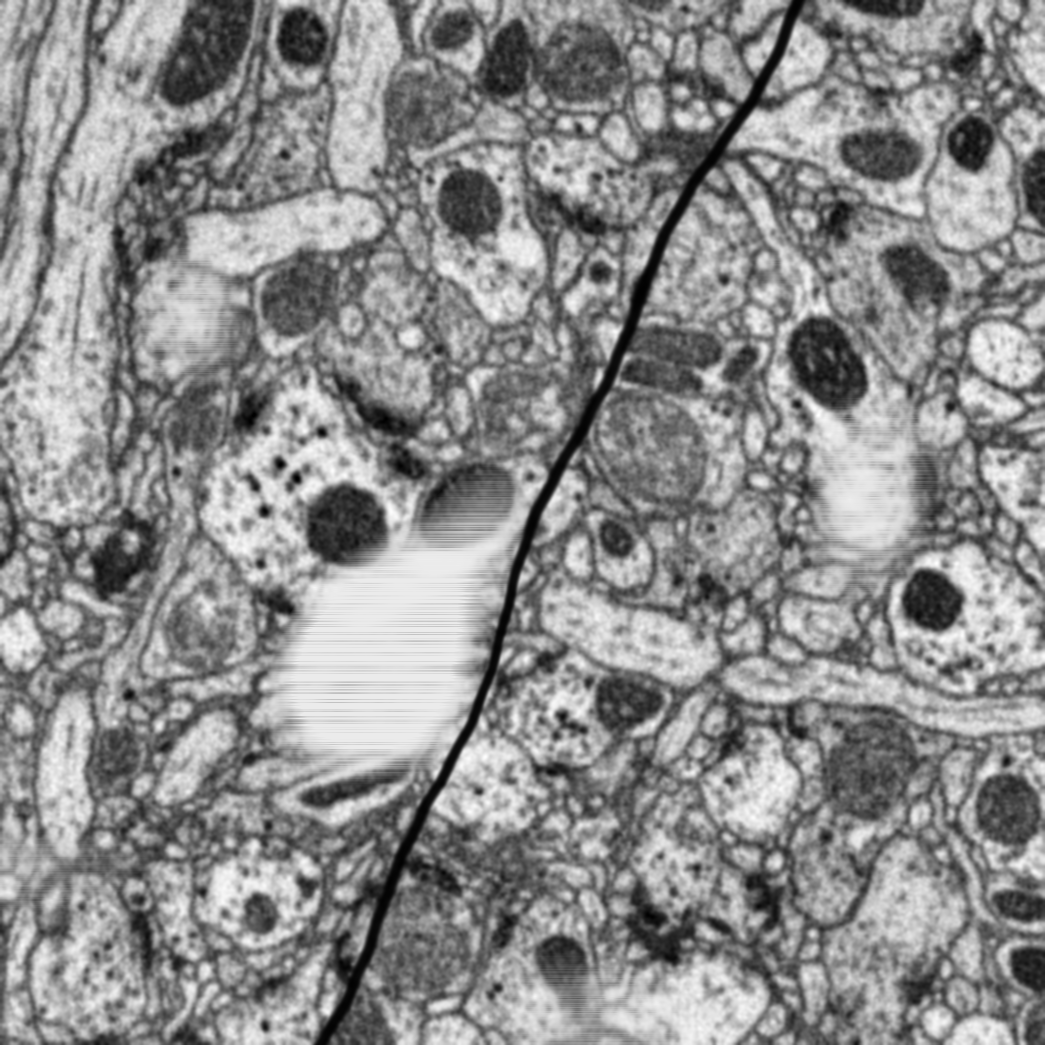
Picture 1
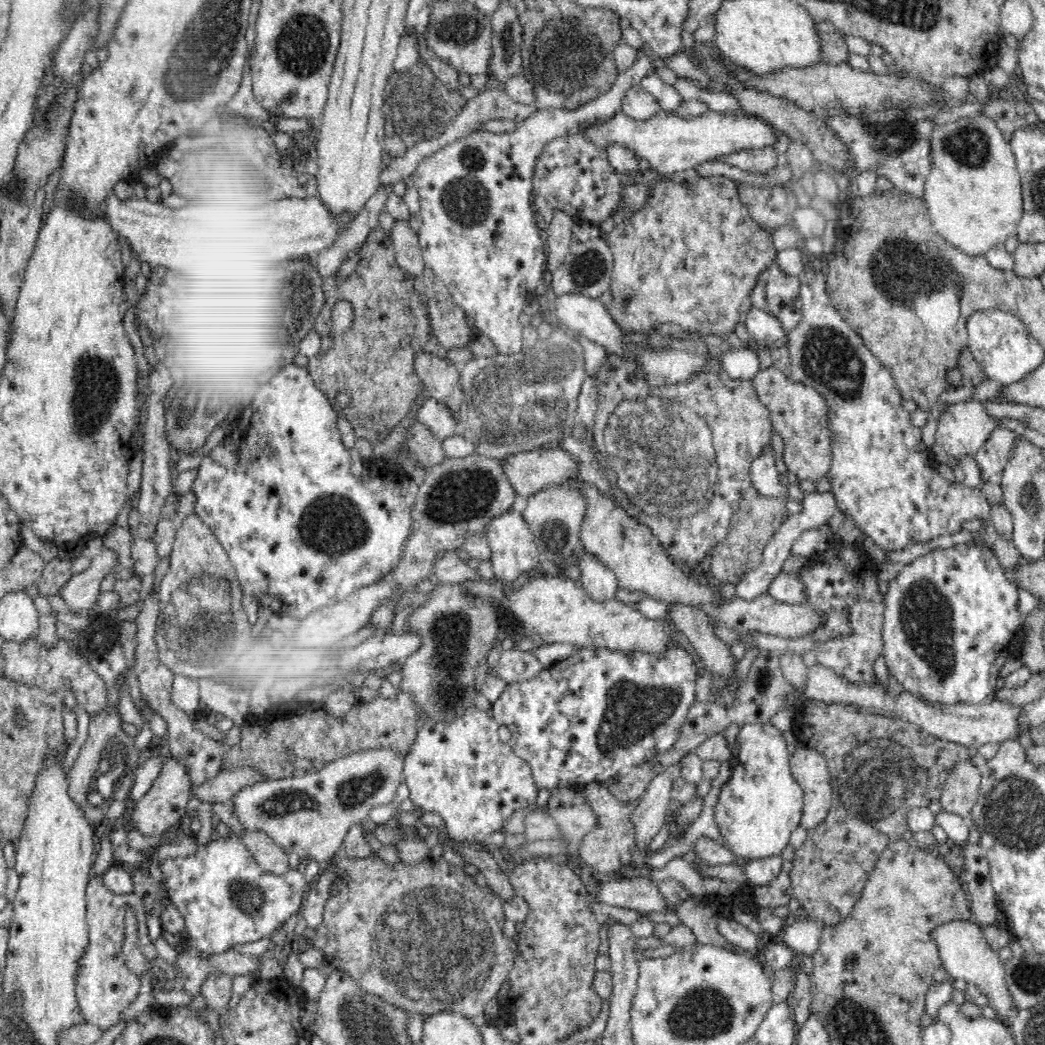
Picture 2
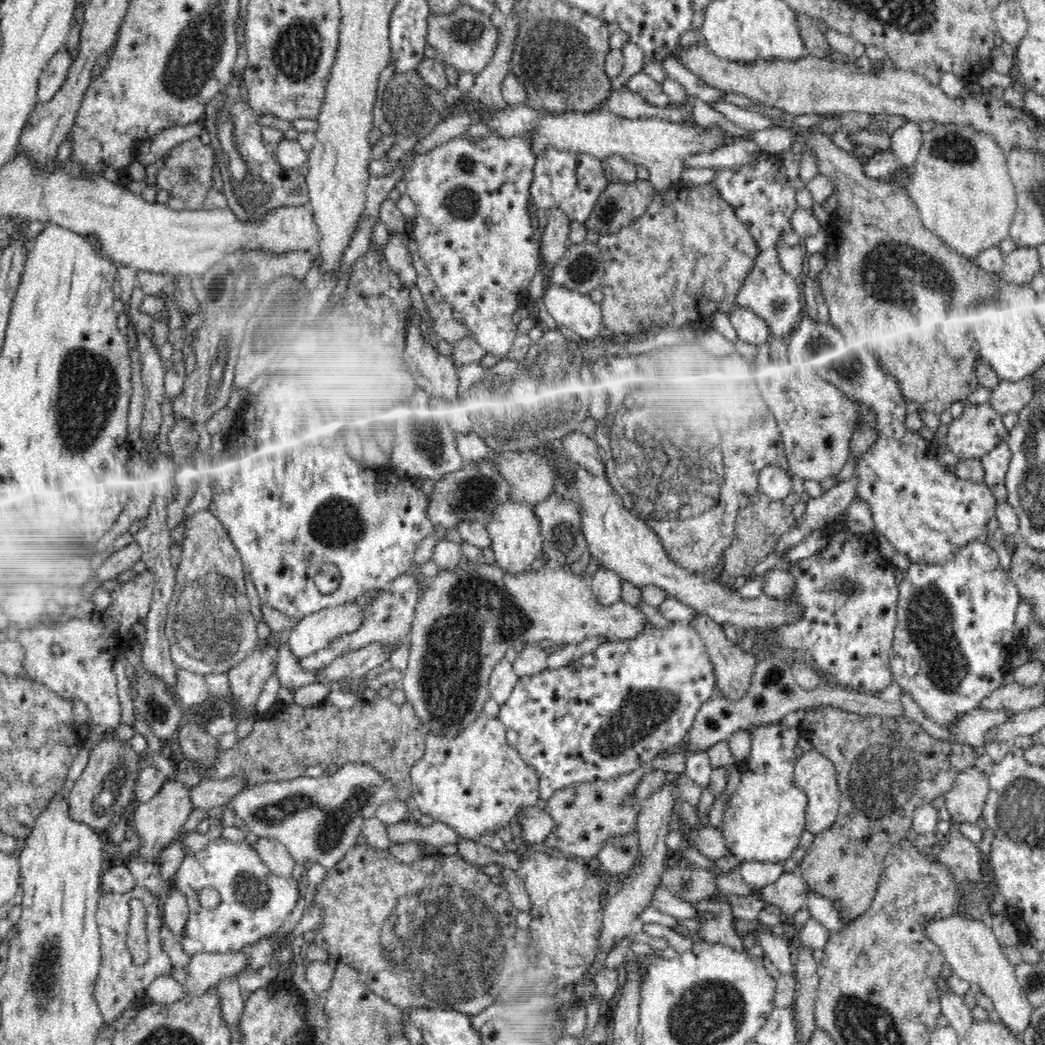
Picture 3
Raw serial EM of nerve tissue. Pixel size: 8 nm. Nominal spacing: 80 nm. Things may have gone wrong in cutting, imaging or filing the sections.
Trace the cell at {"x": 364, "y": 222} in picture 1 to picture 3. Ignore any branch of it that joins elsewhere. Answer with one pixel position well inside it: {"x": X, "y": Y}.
{"x": 151, "y": 237}

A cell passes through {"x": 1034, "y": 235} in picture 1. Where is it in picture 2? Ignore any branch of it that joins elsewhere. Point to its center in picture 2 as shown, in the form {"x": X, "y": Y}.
{"x": 1031, "y": 260}

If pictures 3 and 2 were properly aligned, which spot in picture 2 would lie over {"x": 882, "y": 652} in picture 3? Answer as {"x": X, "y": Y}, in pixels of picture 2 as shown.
{"x": 875, "y": 653}

